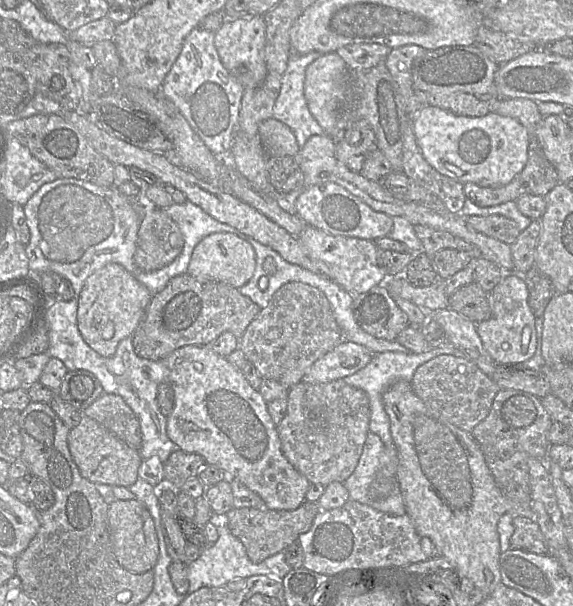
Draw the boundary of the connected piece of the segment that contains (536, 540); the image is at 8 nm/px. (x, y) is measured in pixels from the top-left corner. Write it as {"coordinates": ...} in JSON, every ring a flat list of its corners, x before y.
{"coordinates":[[514,516,514,533,510,538,510,549,526,553,547,555,548,549,538,524,524,516]]}

